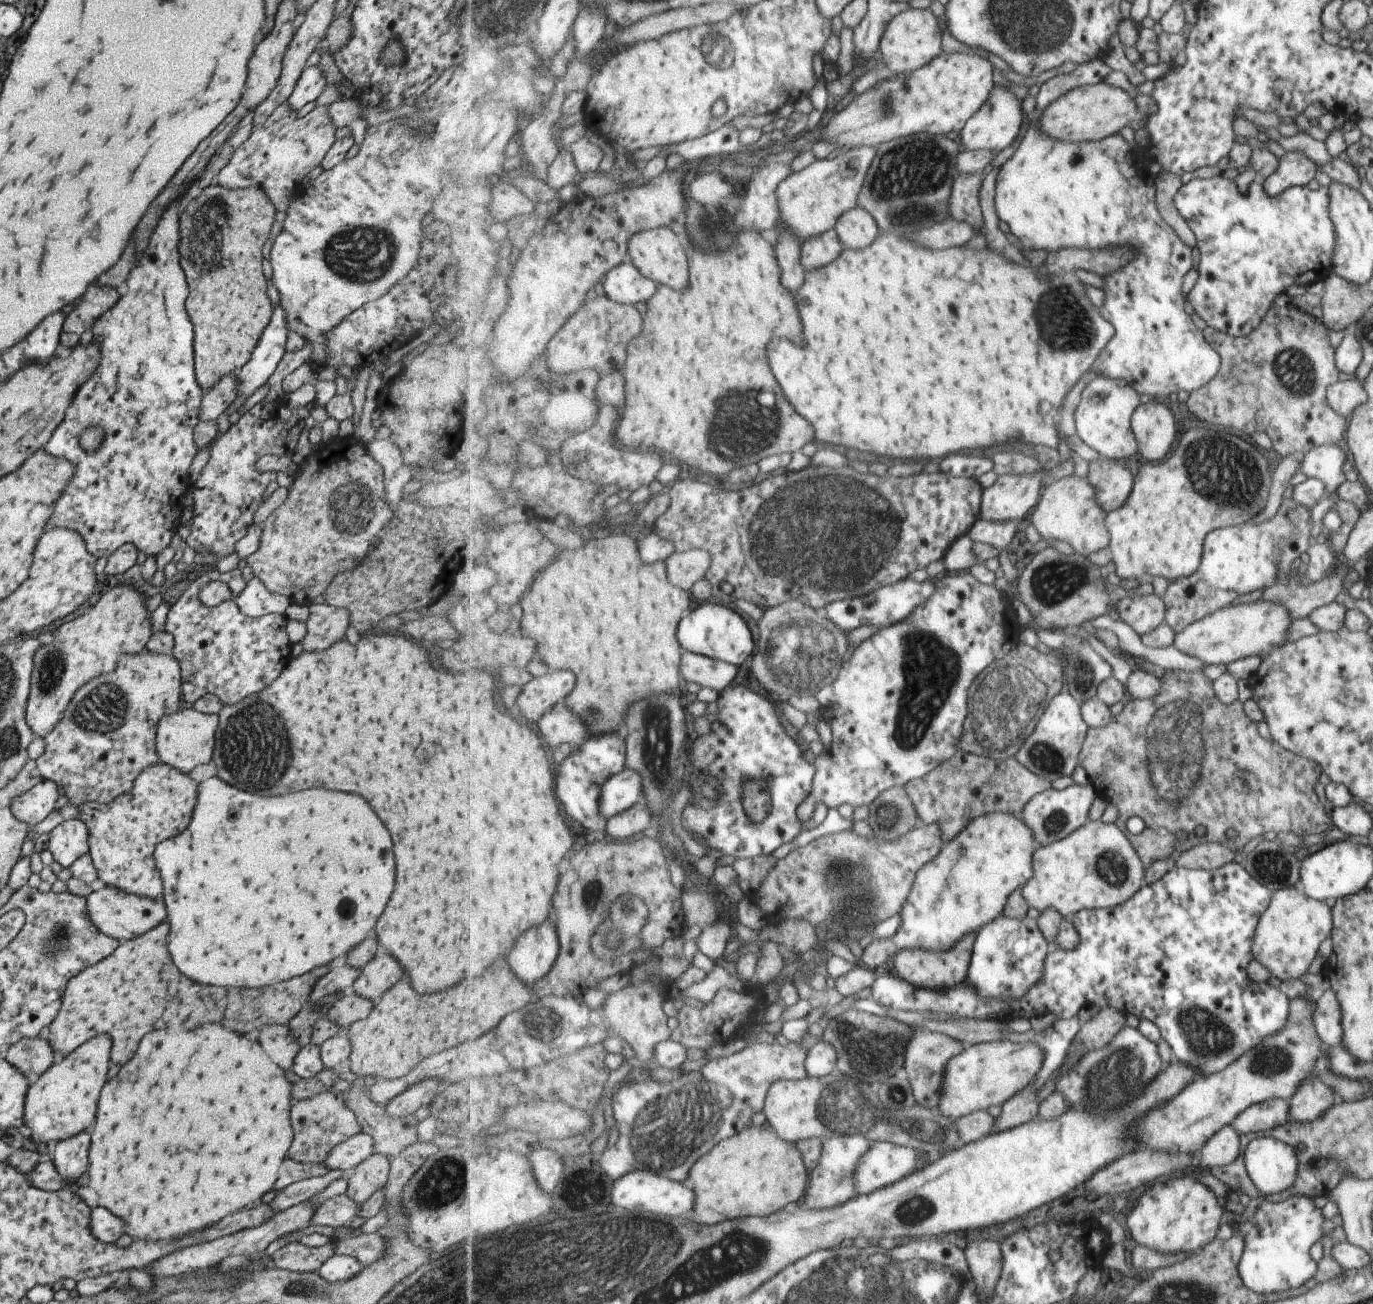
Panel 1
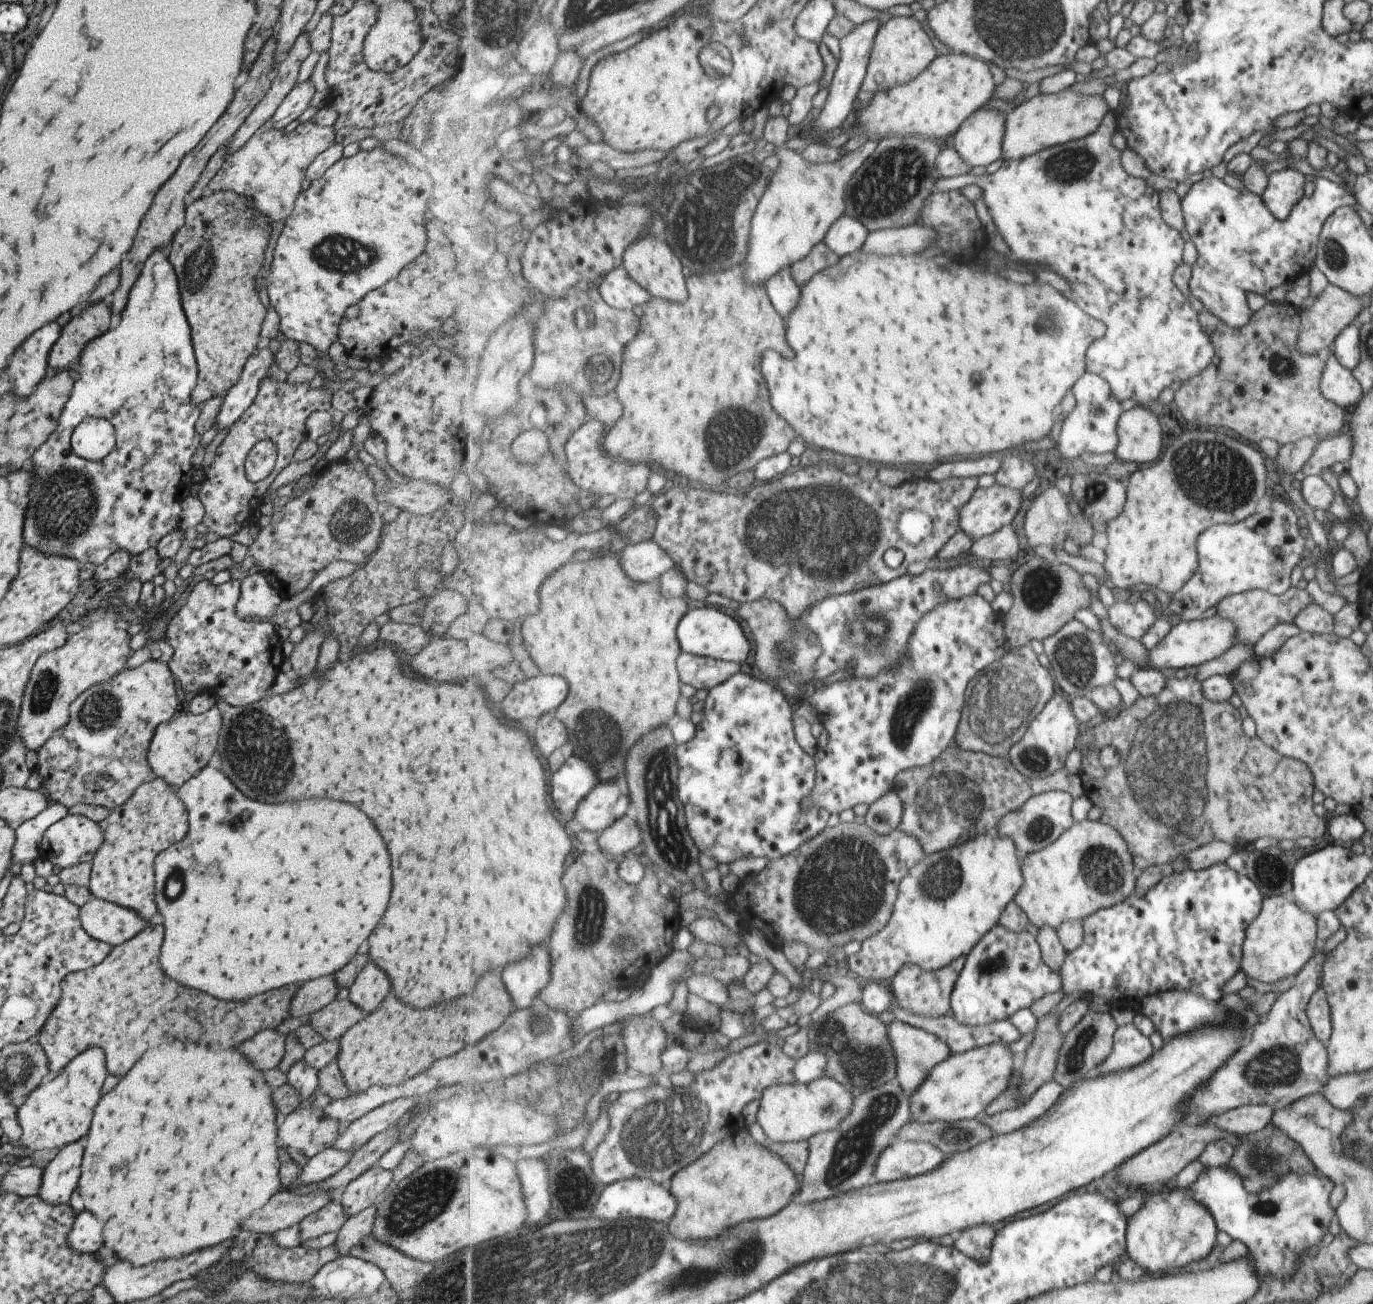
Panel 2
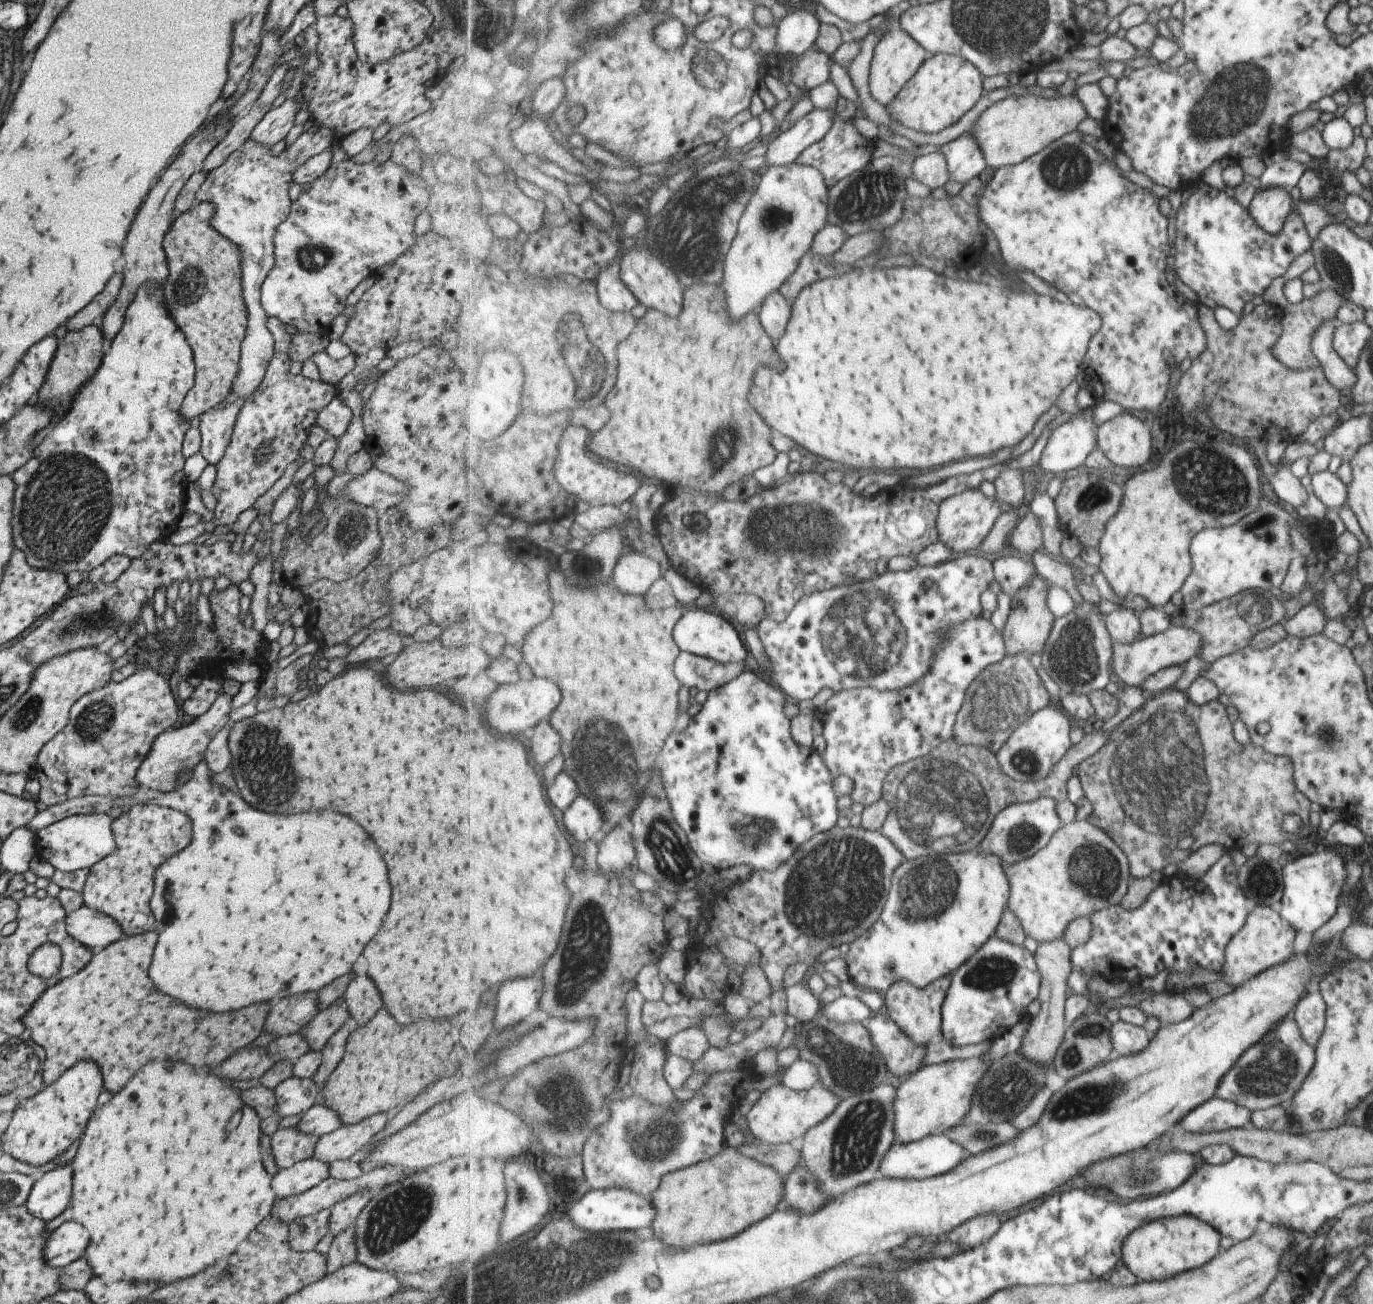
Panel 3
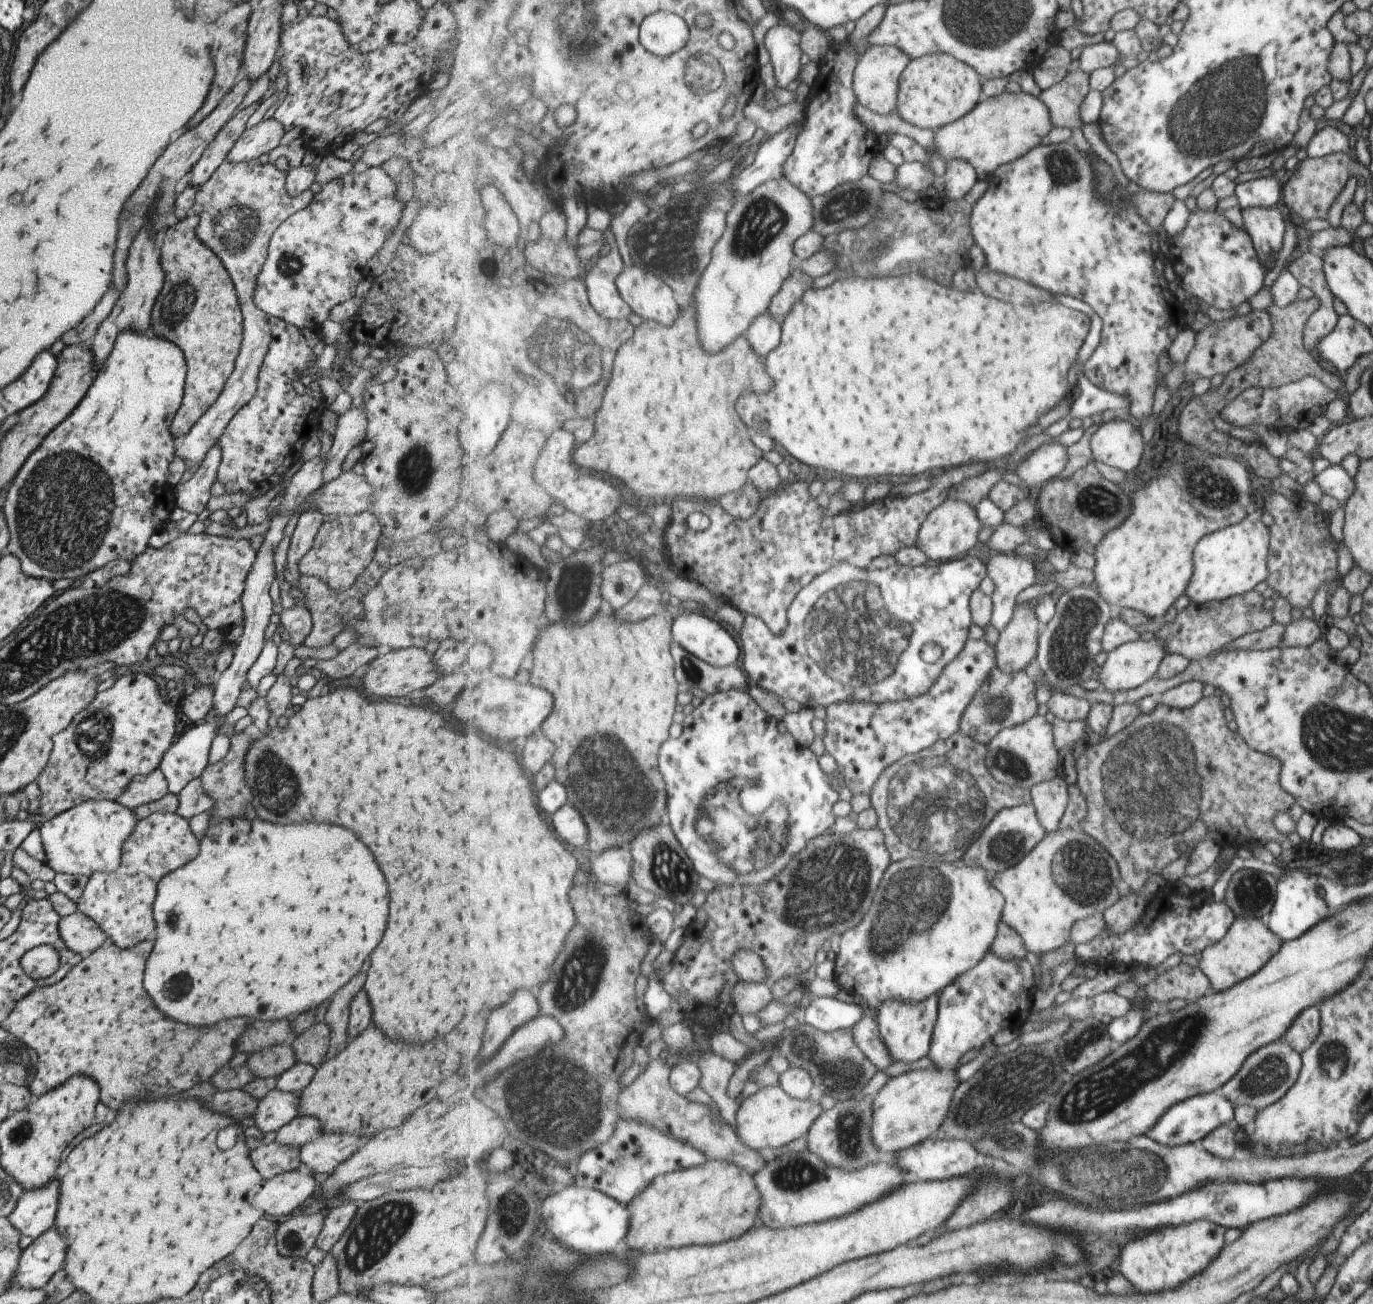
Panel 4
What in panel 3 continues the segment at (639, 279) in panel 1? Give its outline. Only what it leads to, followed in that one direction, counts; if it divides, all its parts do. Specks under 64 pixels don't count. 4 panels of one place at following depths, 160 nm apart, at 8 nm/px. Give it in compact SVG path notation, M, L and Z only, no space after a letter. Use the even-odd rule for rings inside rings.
M619 262L613 263L597 278L598 298L603 308L613 313L628 313L637 304L641 304L636 294L621 278L622 266Z

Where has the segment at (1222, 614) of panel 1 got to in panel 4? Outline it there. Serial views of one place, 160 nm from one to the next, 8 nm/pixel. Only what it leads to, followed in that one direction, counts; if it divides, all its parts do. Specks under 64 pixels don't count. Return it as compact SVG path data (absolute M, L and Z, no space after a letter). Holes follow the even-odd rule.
M1161 639L1129 641L1108 653L1098 680L1111 692L1135 689L1155 676L1165 656L1166 642Z

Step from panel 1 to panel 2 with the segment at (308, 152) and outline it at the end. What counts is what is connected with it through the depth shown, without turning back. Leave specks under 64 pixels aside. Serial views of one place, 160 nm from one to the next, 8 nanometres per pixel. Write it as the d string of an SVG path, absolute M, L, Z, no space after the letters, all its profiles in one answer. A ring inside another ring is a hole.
M311 119L299 123L291 132L275 130L271 121L265 122L244 146L226 156L221 168L207 182L207 192L231 191L245 196L253 214L267 218L271 230L273 222L283 221L291 213L297 194L302 192L300 184L307 166L317 154L334 144L334 132L332 126L317 126Z

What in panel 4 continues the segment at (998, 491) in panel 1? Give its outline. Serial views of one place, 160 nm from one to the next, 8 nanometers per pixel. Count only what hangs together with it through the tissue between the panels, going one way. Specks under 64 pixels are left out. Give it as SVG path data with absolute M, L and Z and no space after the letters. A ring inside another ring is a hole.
M948 499L929 514L925 526L921 527L917 547L922 548L930 556L931 562L961 558L977 546L983 525L978 510L971 503L961 499Z

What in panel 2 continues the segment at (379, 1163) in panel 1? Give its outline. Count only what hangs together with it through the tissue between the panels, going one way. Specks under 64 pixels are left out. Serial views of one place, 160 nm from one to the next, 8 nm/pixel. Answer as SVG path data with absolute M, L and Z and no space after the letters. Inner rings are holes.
M374 1165L349 1182L343 1190L340 1202L345 1218L348 1219L381 1200L391 1180L389 1171Z

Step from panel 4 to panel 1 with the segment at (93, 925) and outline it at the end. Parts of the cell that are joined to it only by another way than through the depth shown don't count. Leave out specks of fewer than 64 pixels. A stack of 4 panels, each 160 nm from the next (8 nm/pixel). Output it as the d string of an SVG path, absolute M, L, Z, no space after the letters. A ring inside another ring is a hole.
M104 885L99 890L91 891L86 896L86 909L90 921L104 934L117 939L119 944L130 938L141 936L144 932L165 920L163 902L149 897L126 893L114 886Z

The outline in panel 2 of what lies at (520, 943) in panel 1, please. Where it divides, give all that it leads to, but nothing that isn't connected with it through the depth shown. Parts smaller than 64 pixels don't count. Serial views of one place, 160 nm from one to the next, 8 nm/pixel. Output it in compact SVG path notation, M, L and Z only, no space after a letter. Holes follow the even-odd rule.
M543 944L535 946L531 954L521 960L521 964L509 964L503 972L505 984L513 990L513 1002L516 1010L527 1010L533 1004L533 998L552 981L551 953Z

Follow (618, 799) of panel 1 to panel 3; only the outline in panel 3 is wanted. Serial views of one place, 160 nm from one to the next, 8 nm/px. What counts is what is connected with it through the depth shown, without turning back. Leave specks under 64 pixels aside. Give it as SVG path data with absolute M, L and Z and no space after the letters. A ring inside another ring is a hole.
M580 794L573 804L560 813L563 824L581 847L603 828L606 822L605 810L585 794Z

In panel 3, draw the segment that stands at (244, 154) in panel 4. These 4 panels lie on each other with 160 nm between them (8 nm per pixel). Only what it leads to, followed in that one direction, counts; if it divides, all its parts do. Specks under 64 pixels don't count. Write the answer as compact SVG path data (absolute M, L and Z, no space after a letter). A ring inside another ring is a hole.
M295 97L285 99L276 108L268 110L264 117L253 127L250 138L260 145L268 147L285 138L288 130L294 125L293 118L298 111Z

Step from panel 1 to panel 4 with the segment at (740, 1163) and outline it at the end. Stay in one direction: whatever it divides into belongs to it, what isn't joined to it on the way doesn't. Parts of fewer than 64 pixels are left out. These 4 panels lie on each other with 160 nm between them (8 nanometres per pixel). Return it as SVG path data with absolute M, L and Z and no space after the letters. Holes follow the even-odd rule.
M721 1159L660 1175L628 1205L632 1221L624 1244L650 1252L720 1244L742 1237L757 1222L762 1205L754 1176L747 1169Z

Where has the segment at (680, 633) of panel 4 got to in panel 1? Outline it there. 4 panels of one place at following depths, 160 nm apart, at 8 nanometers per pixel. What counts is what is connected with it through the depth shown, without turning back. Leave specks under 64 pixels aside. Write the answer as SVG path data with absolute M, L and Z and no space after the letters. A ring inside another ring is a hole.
M714 599L706 600L686 613L680 622L678 638L681 639L683 651L727 661L737 666L741 666L755 651L753 634L747 620L739 612Z

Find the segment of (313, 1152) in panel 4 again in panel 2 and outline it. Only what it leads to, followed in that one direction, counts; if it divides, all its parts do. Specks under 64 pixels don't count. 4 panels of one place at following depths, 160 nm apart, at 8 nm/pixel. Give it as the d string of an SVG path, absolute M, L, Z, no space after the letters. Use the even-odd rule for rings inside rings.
M422 1097L397 1098L382 1106L377 1106L374 1110L367 1110L360 1118L353 1120L340 1130L339 1136L333 1140L331 1148L352 1153L357 1151L375 1134L402 1120L407 1112L411 1112L415 1108L415 1104L422 1100Z

